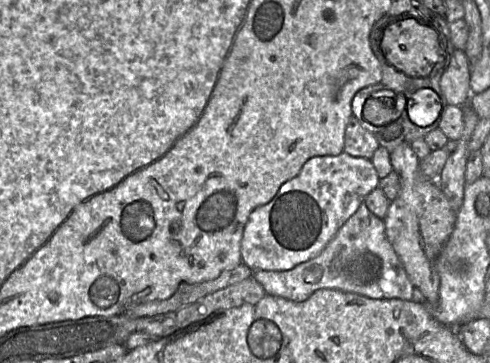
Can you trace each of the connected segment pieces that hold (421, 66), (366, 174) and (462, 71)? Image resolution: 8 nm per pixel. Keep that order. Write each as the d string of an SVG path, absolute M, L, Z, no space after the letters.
M395 19L375 23L371 30L371 44L376 56L377 53L381 53L389 64L412 77L428 76L442 55L436 30L415 19Z
M345 151L335 156L310 158L296 177L281 185L269 203L251 212L241 241L242 262L253 271L284 271L316 257L357 211L365 197L379 186L379 181L380 177L370 159L355 157Z
M456 49L440 79L440 88L447 105L464 106L472 95L471 64L463 50Z

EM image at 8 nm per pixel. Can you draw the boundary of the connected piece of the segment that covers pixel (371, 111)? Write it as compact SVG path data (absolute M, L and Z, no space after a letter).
M388 90L374 92L364 103L364 119L375 126L384 126L397 120L405 108L405 96L399 95L399 98L396 98L392 105L387 105L381 99L385 97L392 99L394 94L394 91Z

